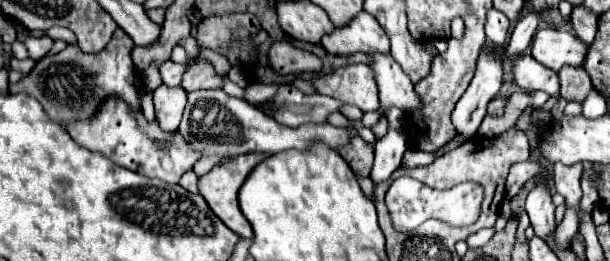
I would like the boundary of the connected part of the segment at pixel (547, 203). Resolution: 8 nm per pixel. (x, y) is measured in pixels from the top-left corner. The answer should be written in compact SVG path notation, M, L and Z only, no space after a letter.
M548 178L540 182L526 198L526 212L530 216L532 228L538 238L546 240L550 234L556 230L556 220L554 220L554 204L550 198L550 182Z

